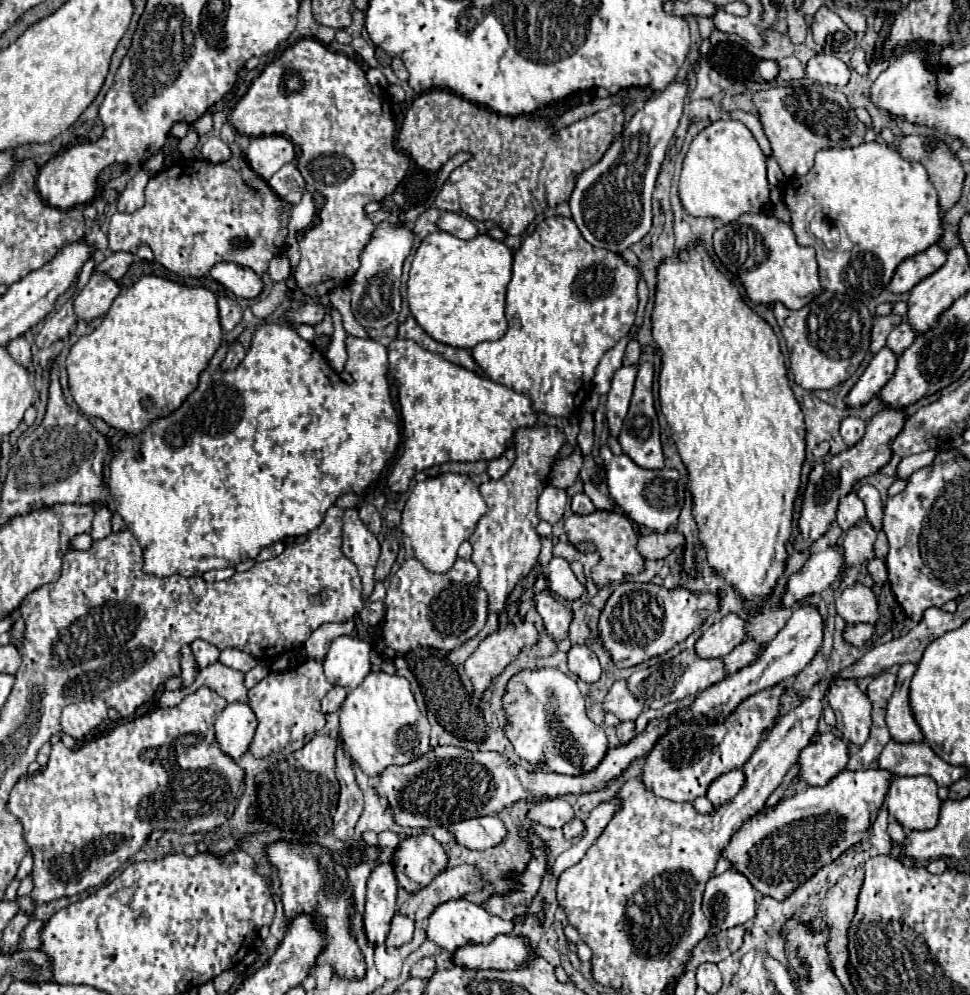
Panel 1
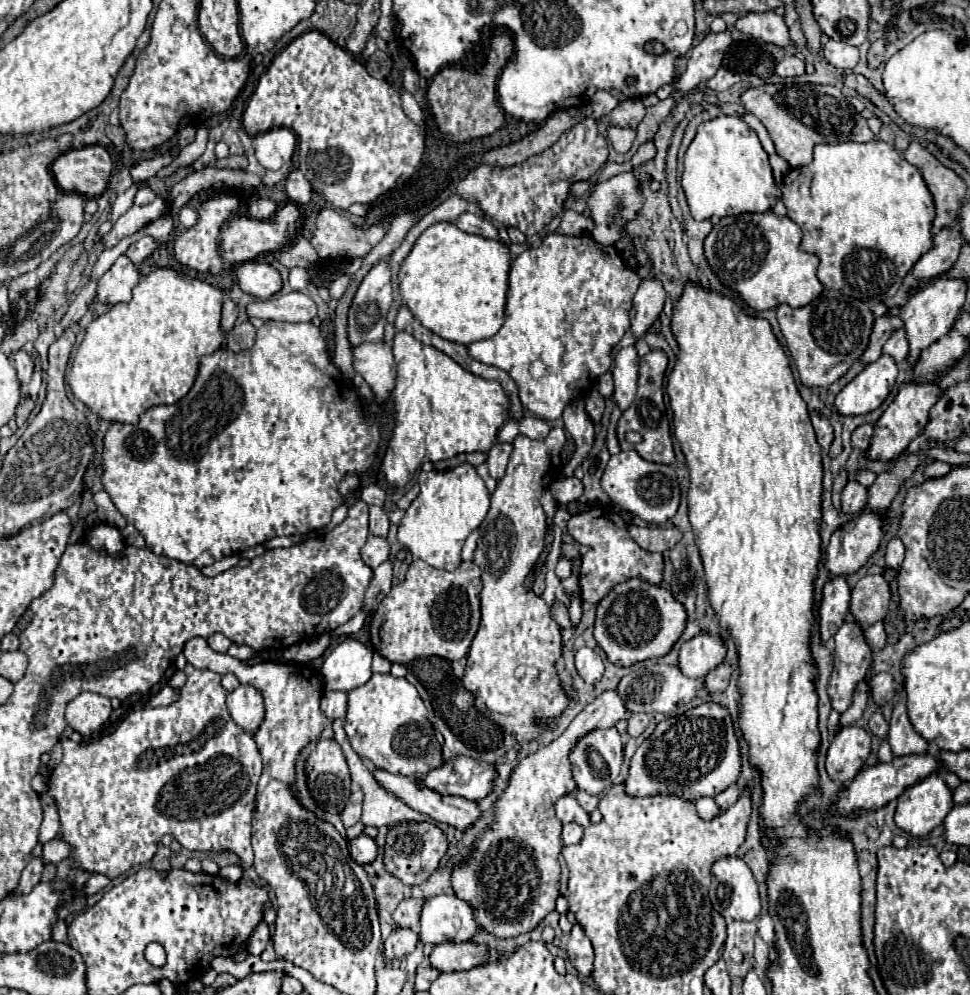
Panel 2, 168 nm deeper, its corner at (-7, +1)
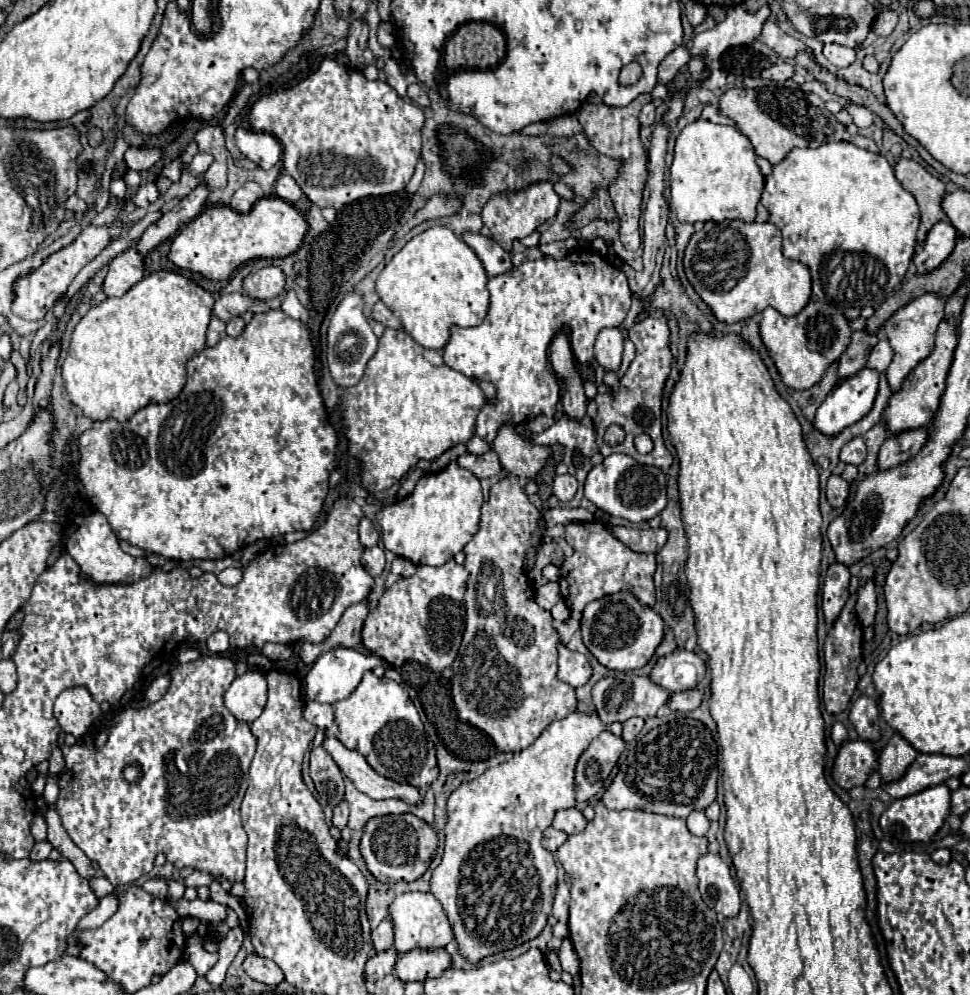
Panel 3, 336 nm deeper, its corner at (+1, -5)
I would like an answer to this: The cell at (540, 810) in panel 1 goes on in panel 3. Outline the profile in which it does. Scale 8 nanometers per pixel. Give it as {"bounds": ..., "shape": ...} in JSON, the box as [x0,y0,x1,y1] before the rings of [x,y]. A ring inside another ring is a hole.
{"bounds":[553,809,587,835],"shape":[[[563,809],[563,811],[557,811],[555,813],[555,819],[553,819],[553,827],[565,831],[567,835],[581,833],[585,829],[585,825],[587,825],[587,821],[585,821],[585,817],[581,815],[579,809]]]}

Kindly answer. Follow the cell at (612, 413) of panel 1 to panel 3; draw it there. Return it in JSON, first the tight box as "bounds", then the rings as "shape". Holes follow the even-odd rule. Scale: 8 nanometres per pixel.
{"bounds":[595,327,623,373],"shape":[[[617,327],[603,329],[597,335],[595,343],[595,359],[605,371],[617,373],[621,367],[621,355],[623,355],[623,337]]]}

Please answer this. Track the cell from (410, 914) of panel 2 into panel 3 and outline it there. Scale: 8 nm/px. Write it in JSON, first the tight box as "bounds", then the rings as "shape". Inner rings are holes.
{"bounds":[373,919,393,951],"shape":[[[383,919],[379,923],[377,929],[373,929],[373,945],[375,945],[375,951],[385,951],[393,945],[393,925],[391,925],[391,919]]]}

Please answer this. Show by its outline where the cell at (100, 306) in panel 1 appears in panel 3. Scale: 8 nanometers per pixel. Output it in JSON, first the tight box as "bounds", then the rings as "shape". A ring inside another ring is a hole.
{"bounds":[103,249,143,297],"shape":[[[127,249],[109,263],[109,271],[103,281],[103,293],[107,297],[121,297],[137,281],[141,281],[143,275],[143,257],[135,249]]]}

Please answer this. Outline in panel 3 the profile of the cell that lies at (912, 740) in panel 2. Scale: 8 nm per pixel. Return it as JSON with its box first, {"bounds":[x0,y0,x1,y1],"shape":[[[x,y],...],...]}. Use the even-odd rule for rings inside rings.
{"bounds":[879,733,917,781],"shape":[[[893,733],[879,751],[879,773],[883,781],[899,779],[915,757],[917,751],[913,749],[913,745],[907,743],[899,733]]]}

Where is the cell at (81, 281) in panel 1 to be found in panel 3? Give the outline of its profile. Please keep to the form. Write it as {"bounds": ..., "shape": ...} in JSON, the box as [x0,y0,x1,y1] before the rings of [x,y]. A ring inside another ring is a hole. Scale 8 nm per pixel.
{"bounds":[159,157,183,183],"shape":[[[177,157],[177,159],[173,159],[171,163],[167,163],[167,165],[161,169],[159,177],[167,177],[167,179],[171,179],[173,183],[177,183],[179,177],[181,177],[181,171],[183,171],[183,161],[181,161],[181,157]]]}

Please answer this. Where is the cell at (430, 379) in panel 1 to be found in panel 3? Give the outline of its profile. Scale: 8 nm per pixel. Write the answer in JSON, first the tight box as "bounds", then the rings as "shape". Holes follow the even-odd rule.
{"bounds":[343,329,485,493],"shape":[[[385,329],[383,337],[379,339],[377,353],[367,363],[363,379],[359,385],[349,387],[347,395],[343,397],[343,423],[349,441],[349,453],[359,457],[365,465],[361,475],[363,487],[371,493],[387,491],[393,483],[405,477],[409,469],[417,465],[417,461],[435,461],[447,449],[467,443],[471,437],[475,437],[475,421],[483,405],[485,395],[481,387],[463,373],[445,365],[439,351],[421,347],[405,331]]]}

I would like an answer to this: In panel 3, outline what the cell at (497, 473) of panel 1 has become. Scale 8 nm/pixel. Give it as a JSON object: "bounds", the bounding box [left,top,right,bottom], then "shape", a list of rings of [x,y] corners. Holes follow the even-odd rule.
{"bounds":[457,451,501,479],"shape":[[[489,451],[485,455],[463,455],[457,459],[457,463],[465,469],[469,469],[471,473],[475,473],[475,477],[479,479],[489,479],[489,477],[495,477],[501,473],[501,465],[499,465],[499,459],[497,459],[497,453],[495,451]]]}

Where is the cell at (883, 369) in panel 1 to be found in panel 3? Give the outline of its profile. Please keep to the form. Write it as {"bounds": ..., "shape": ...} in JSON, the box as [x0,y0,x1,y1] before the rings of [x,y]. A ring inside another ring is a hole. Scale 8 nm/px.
{"bounds":[815,369,879,435],"shape":[[[861,369],[857,375],[843,379],[821,403],[815,415],[815,427],[825,435],[837,435],[845,427],[863,419],[875,401],[879,373]]]}

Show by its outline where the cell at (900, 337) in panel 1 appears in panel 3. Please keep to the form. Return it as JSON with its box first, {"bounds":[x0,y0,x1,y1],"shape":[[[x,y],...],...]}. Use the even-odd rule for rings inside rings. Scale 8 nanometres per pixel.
{"bounds":[867,339,893,373],"shape":[[[881,339],[881,341],[873,347],[873,351],[871,351],[869,361],[867,361],[867,367],[877,369],[879,373],[883,373],[883,371],[889,367],[891,361],[893,361],[893,349],[891,349],[891,345],[889,345],[887,339]]]}

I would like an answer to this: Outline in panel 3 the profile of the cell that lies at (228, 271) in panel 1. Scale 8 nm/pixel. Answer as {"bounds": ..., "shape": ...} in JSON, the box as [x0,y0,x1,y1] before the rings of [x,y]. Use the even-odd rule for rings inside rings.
{"bounds":[243,267,285,301],"shape":[[[263,267],[259,271],[249,273],[243,279],[243,293],[253,299],[269,301],[279,297],[283,291],[285,291],[285,275],[279,267]]]}

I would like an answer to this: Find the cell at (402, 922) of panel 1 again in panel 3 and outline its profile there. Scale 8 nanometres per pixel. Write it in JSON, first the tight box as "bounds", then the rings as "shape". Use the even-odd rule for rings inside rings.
{"bounds":[365,949,401,979],"shape":[[[387,949],[383,953],[375,953],[369,957],[365,967],[365,979],[383,979],[387,973],[393,971],[395,961],[401,957],[399,951]]]}

